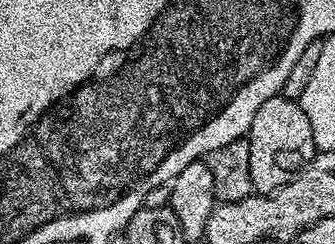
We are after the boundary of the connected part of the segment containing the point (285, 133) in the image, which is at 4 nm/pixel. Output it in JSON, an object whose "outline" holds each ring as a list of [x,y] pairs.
{"outline":[[[282,93],[270,97],[254,113],[246,138],[250,145],[250,181],[256,193],[274,192],[290,183],[318,153],[310,117],[306,117],[297,100],[287,99]]]}

